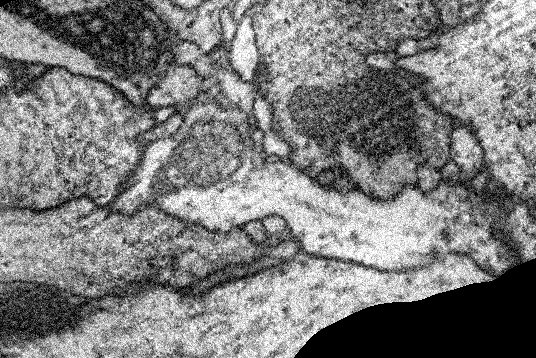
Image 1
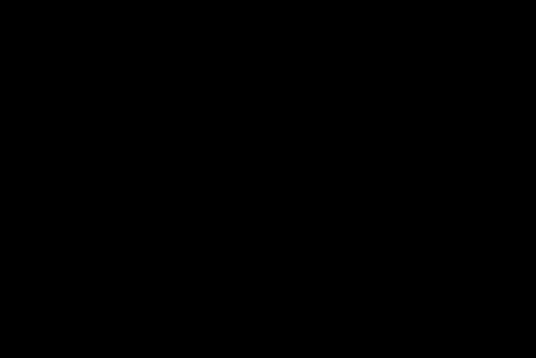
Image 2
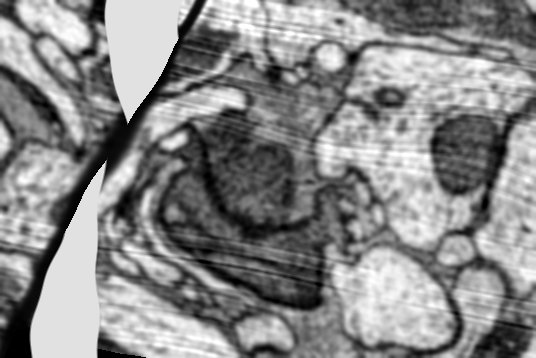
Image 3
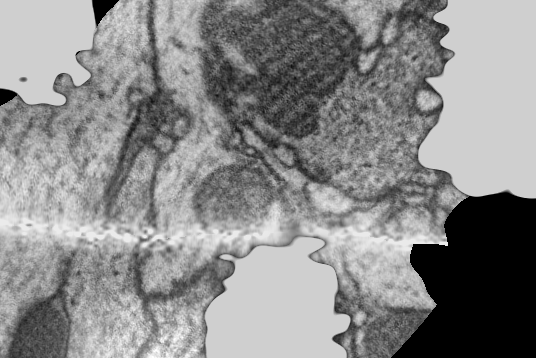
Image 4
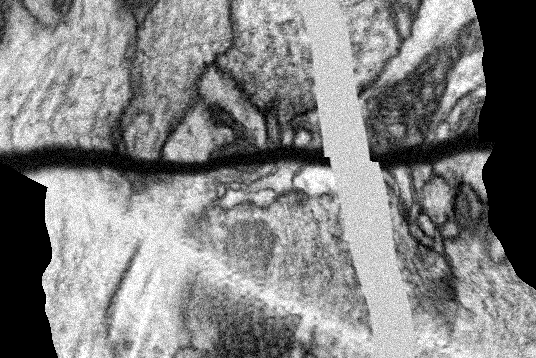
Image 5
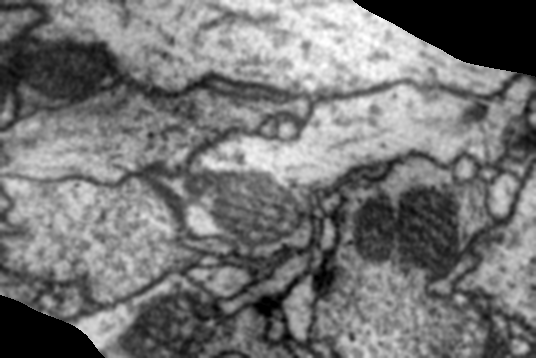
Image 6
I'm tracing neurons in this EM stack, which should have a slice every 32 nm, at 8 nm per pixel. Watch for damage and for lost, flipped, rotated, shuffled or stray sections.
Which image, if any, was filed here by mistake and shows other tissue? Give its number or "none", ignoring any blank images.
3

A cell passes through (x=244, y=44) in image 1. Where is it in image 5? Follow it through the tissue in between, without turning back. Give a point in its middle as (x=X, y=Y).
(x=313, y=177)

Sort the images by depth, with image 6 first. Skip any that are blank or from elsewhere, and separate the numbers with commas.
6, 1, 5, 4

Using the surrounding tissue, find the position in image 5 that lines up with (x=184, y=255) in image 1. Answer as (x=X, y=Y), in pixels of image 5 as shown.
(x=146, y=121)

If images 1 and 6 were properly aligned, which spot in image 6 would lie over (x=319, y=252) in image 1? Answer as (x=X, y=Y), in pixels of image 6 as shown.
(x=331, y=104)

